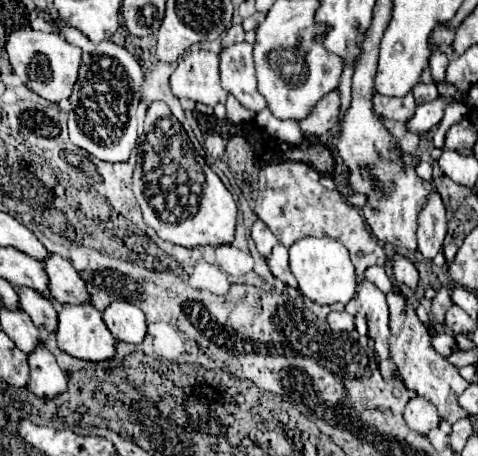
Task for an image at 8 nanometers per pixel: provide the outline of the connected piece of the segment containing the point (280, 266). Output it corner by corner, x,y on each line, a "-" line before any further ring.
276,244
268,256
268,266
270,266
270,272
284,284
288,286
296,286
294,282
294,276
290,272
290,266
288,266
288,248
284,248
282,244

